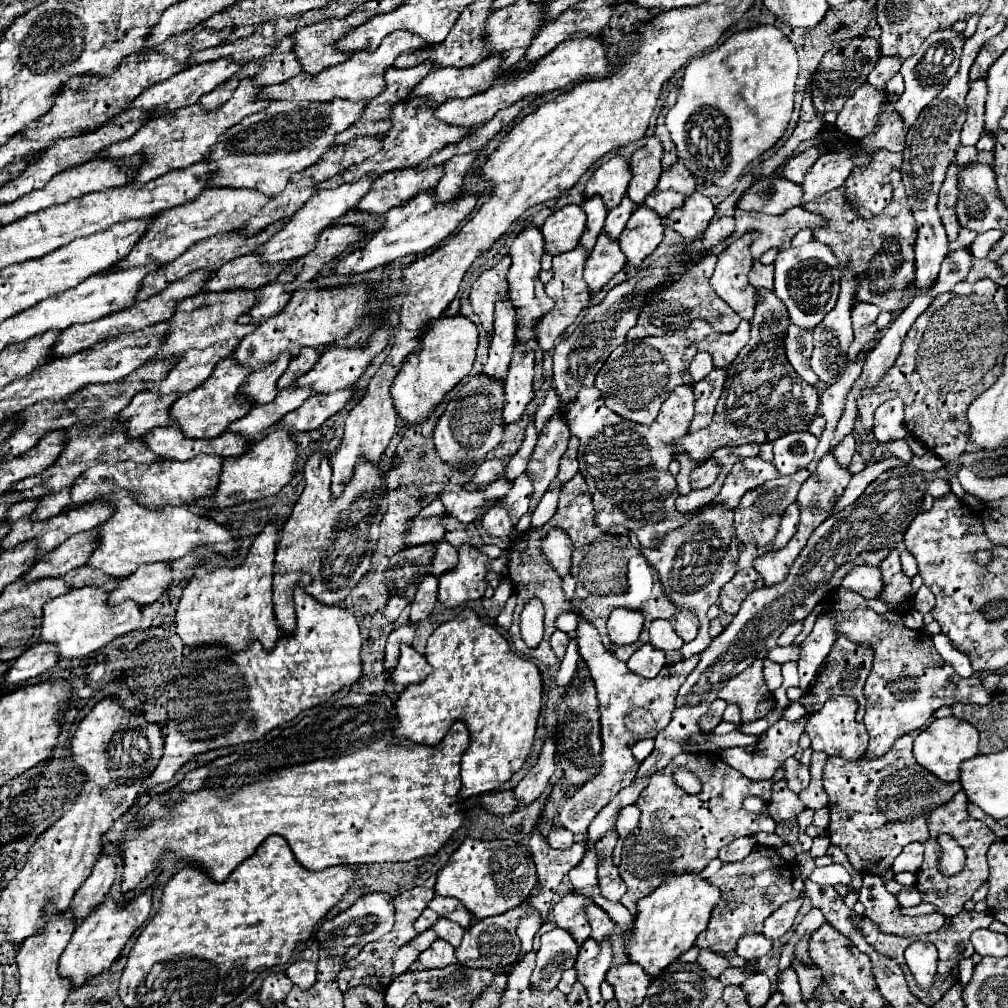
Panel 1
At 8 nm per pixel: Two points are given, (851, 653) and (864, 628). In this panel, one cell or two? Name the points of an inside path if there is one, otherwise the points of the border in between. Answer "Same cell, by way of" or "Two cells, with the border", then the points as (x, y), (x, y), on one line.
Two cells, with the border (839, 634), (845, 634), (856, 644), (867, 644), (873, 648), (872, 669), (864, 686), (865, 714), (863, 721)

